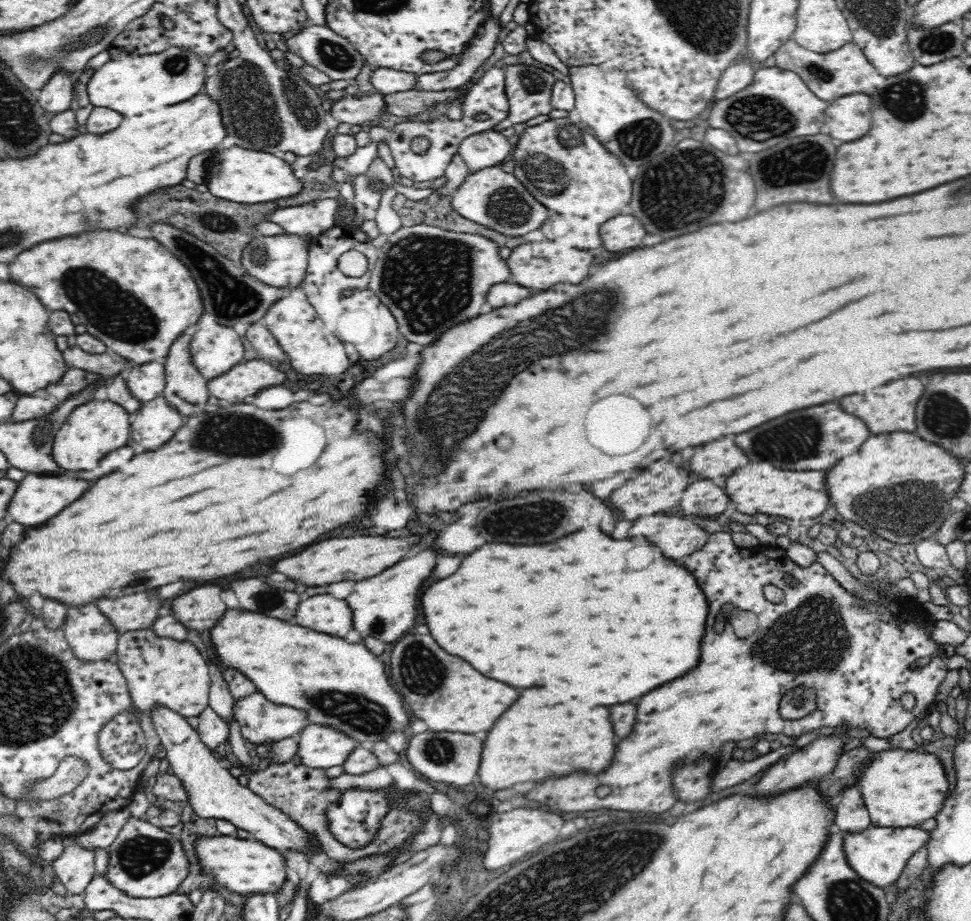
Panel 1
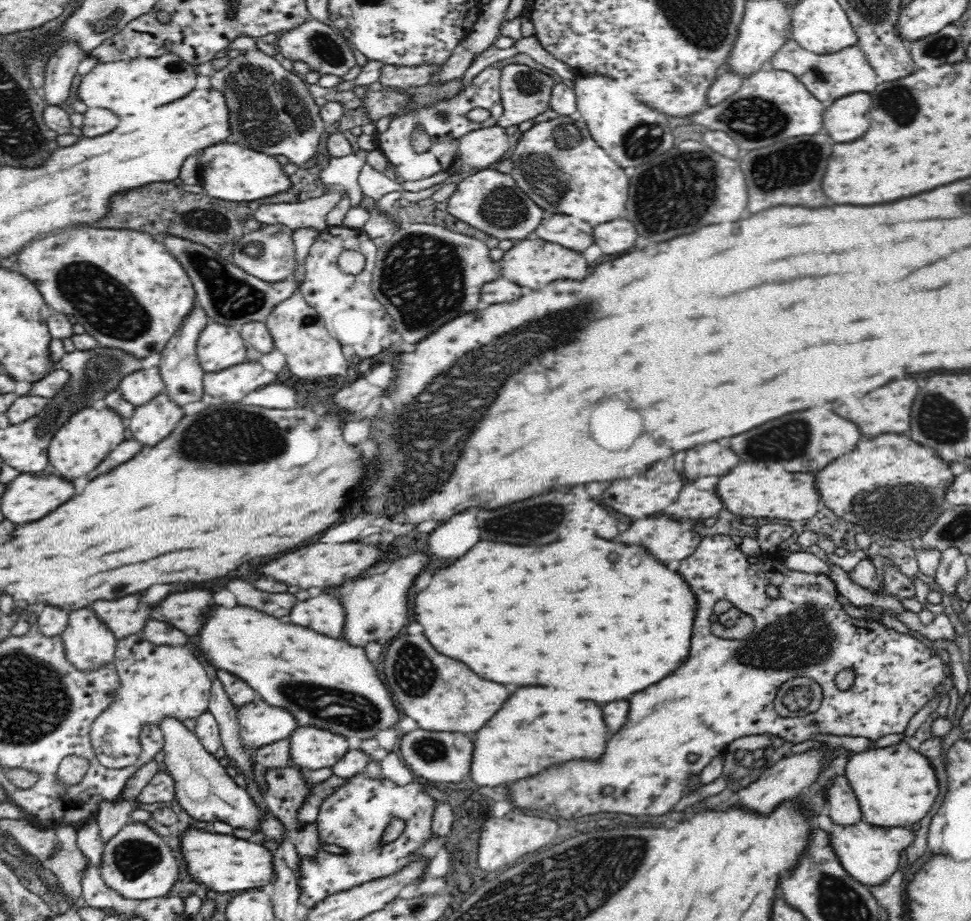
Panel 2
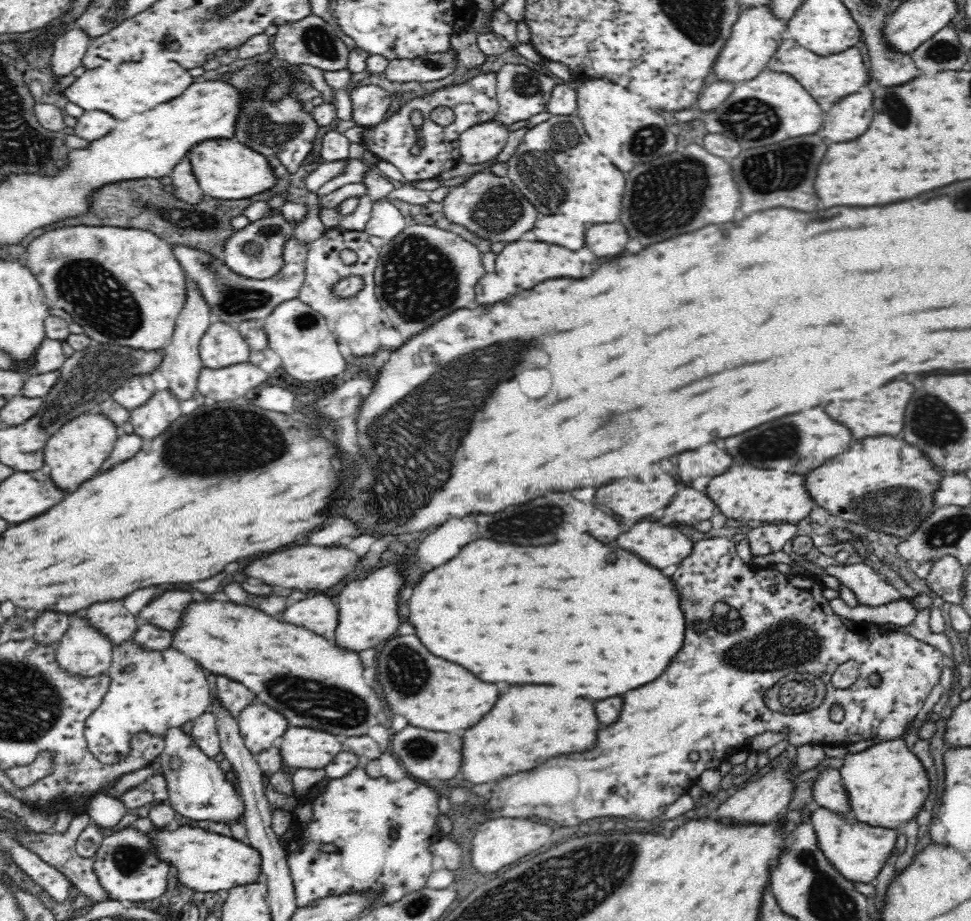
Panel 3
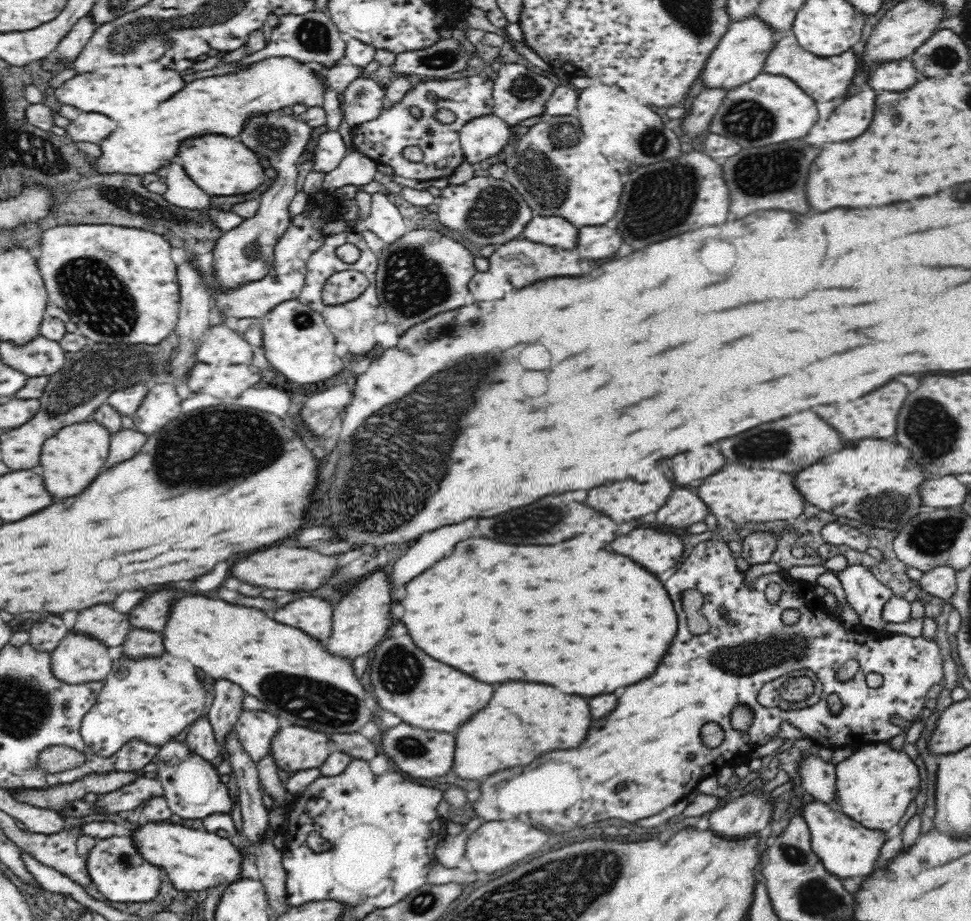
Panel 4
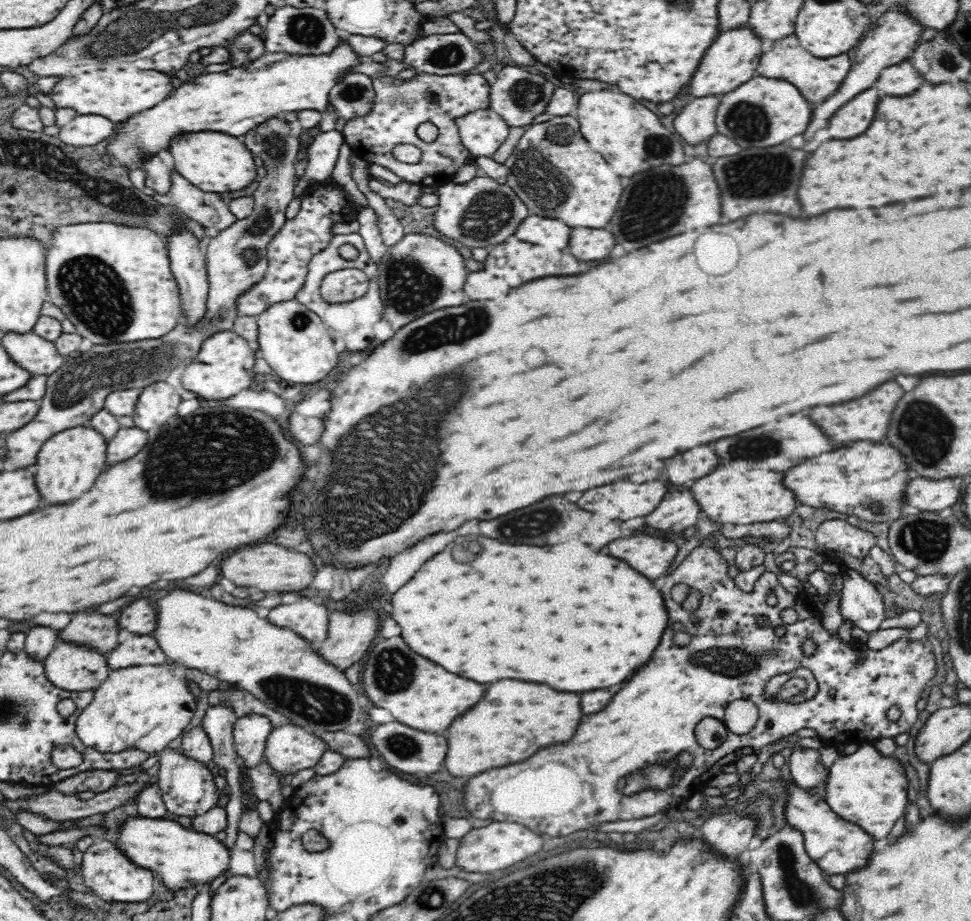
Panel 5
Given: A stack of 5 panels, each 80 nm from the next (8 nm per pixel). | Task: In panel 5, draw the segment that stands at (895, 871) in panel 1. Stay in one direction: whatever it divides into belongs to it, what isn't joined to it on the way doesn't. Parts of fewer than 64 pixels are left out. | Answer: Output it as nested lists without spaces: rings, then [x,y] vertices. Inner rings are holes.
[[[796,782],[790,783],[787,789],[785,814],[786,825],[801,830],[804,837],[804,848],[808,857],[828,874],[848,874],[866,866],[874,838],[866,834],[860,826],[839,818],[826,801],[822,800],[819,793],[806,788],[798,787]]]

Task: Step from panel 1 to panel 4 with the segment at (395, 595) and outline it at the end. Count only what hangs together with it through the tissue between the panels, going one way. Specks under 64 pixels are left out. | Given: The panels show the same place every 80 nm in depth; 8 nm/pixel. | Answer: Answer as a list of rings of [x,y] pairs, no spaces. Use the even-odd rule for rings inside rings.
[[[375,572],[342,596],[341,602],[332,612],[332,632],[324,645],[328,653],[336,657],[344,657],[352,662],[356,656],[371,655],[376,644],[388,632],[392,618],[390,618],[390,584],[384,572]]]

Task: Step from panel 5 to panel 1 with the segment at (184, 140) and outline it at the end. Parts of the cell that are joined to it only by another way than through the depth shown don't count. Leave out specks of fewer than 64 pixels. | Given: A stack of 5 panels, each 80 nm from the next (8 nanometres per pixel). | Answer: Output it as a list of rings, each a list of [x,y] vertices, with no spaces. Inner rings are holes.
[[[241,146],[217,147],[208,154],[206,172],[205,184],[208,192],[230,202],[242,204],[272,202],[278,198],[295,196],[302,190],[298,174],[292,172],[290,165],[280,159],[275,152],[267,153]]]

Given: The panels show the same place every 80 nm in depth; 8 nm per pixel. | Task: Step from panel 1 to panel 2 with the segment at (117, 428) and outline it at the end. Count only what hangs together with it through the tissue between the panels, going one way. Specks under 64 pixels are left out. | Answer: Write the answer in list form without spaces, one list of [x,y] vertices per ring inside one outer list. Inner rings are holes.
[[[106,407],[103,410],[84,408],[57,430],[58,436],[54,433],[47,450],[48,462],[56,468],[56,475],[74,482],[80,478],[80,472],[92,472],[125,439],[123,434],[126,424],[127,421],[118,413]]]

